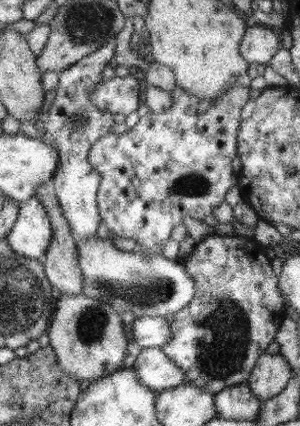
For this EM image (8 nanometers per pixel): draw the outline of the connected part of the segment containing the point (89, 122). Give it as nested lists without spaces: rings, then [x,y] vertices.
[[[115,40],[105,43],[100,49],[74,62],[60,73],[56,94],[44,119],[39,126],[42,128],[41,141],[59,149],[59,162],[53,174],[55,196],[65,220],[73,234],[78,238],[97,238],[97,230],[101,224],[101,215],[98,211],[97,193],[101,176],[89,164],[89,149],[102,136],[112,132],[113,114],[102,111],[93,105],[91,92],[103,82],[103,68],[115,56]]]

